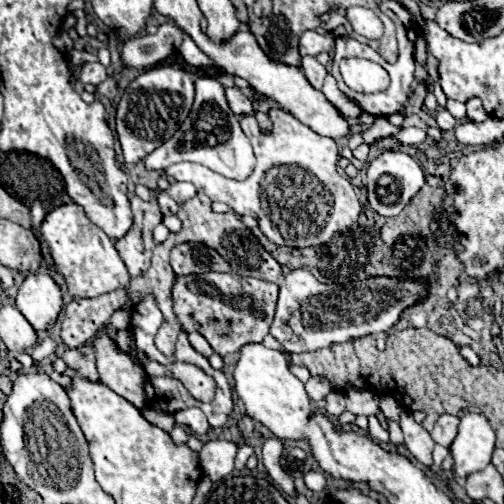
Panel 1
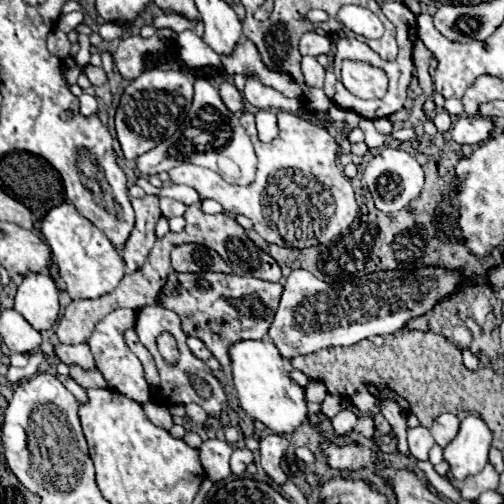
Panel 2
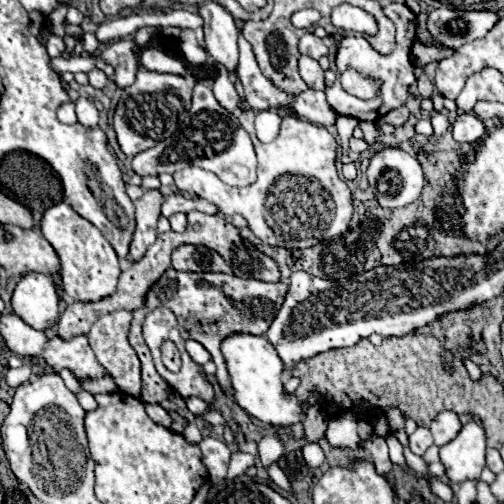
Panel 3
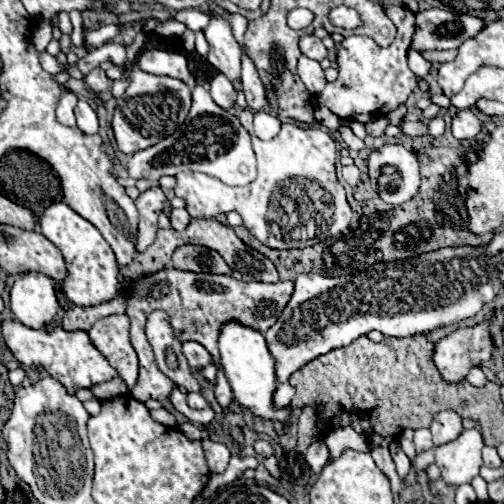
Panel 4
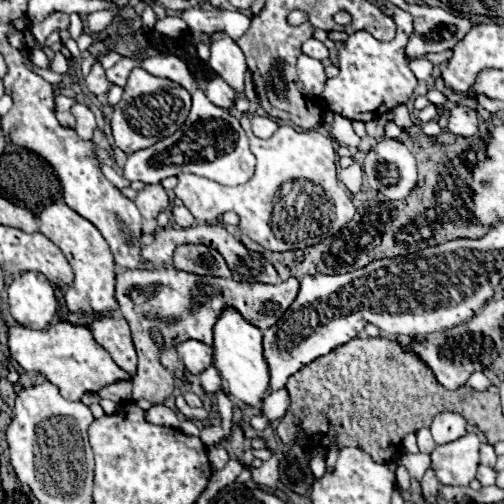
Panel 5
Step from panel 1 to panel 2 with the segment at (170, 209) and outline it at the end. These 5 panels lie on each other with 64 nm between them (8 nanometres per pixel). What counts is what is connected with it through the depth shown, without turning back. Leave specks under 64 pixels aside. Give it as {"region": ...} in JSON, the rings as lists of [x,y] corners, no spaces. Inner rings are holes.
{"region":[[[160,197],[159,204],[162,216],[167,219],[171,216],[183,216],[187,209],[185,204],[168,197]]]}

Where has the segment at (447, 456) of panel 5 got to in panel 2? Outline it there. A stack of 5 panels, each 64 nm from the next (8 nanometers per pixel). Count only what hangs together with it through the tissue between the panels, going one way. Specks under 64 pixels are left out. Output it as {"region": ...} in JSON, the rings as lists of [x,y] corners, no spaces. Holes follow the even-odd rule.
{"region":[[[470,414],[462,420],[458,436],[444,448],[444,460],[450,464],[454,480],[478,474],[488,464],[492,432],[482,418]]]}

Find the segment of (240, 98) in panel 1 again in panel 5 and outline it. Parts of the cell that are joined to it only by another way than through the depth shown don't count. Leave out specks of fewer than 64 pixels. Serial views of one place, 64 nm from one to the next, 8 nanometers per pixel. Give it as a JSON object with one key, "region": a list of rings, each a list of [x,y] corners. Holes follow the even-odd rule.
{"region":[[[220,76],[212,78],[204,92],[206,92],[206,96],[208,96],[208,100],[212,104],[216,104],[216,106],[220,106],[224,110],[228,110],[234,104],[234,98],[236,98],[232,88],[228,88],[228,84],[224,84],[224,80],[220,80]]]}

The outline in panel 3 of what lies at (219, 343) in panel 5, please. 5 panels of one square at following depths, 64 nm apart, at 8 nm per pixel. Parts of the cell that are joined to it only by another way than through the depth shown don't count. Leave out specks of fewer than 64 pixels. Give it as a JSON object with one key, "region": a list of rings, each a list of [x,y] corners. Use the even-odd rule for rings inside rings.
{"region":[[[234,332],[222,340],[220,350],[224,354],[232,388],[236,392],[236,402],[240,408],[244,408],[250,416],[268,422],[272,426],[290,426],[302,420],[302,406],[296,400],[296,396],[294,394],[284,396],[284,388],[282,388],[284,364],[276,356],[276,350],[266,340],[266,336]]]}

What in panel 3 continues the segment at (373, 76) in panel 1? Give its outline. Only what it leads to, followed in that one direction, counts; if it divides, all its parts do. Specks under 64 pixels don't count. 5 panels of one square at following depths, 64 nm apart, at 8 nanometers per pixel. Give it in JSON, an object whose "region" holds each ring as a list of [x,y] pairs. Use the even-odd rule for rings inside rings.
{"region":[[[348,68],[341,75],[342,88],[354,96],[360,96],[360,98],[368,98],[368,96],[376,96],[376,90],[378,90],[378,84],[372,82],[372,80],[364,80],[358,72],[352,68]]]}

